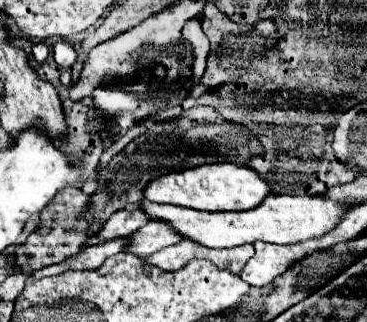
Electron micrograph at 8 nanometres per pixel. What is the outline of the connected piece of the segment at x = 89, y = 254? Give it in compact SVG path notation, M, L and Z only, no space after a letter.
M127 239L103 241L103 243L99 243L99 245L93 245L93 247L87 247L87 249L79 251L77 255L67 257L67 259L61 261L61 263L55 263L55 265L49 265L49 267L43 267L43 269L35 271L33 277L35 277L35 279L41 279L41 277L51 277L51 275L61 275L61 273L65 273L65 271L99 269L101 263L103 263L107 257L125 251L123 245L127 245Z

